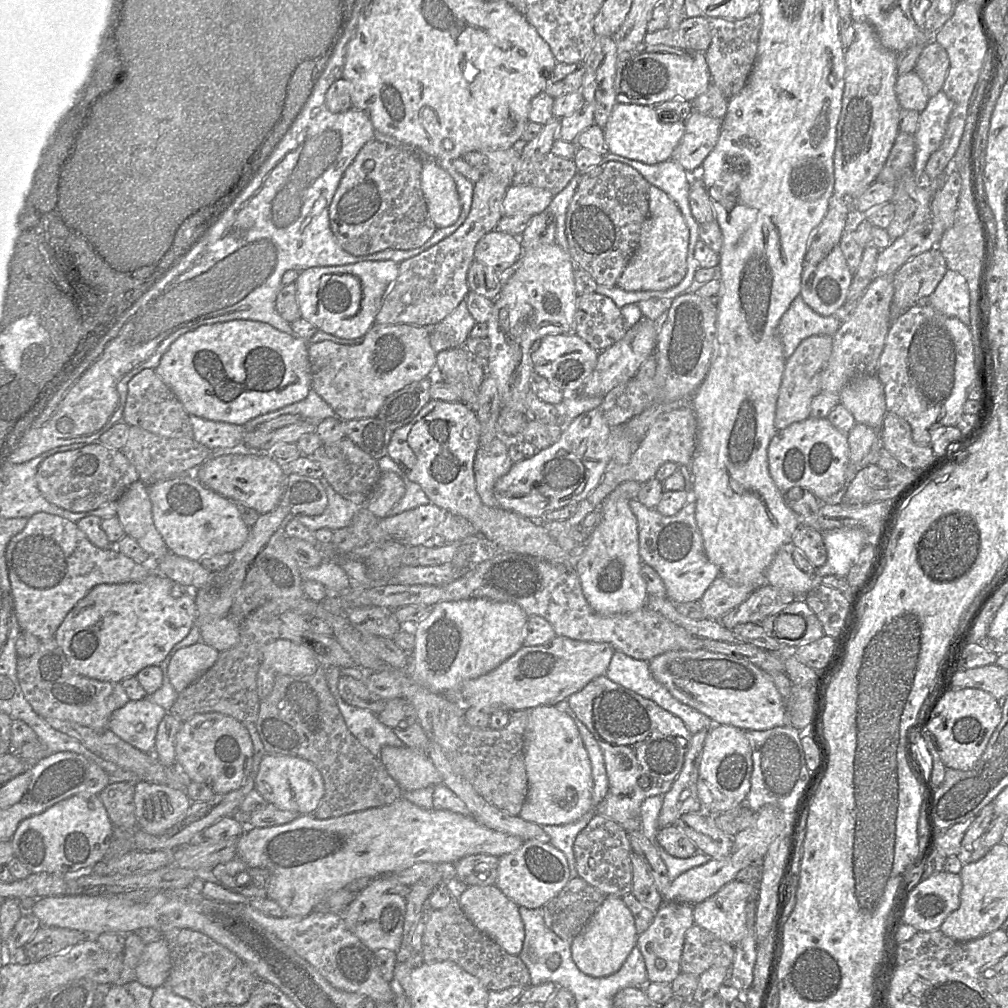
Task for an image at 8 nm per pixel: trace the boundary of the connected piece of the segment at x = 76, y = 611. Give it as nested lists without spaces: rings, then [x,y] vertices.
[[[161,573],[151,574],[139,582],[96,585],[66,615],[54,638],[78,674],[102,682],[121,682],[147,666],[159,666],[172,647],[188,634],[196,616],[193,589],[187,589]]]

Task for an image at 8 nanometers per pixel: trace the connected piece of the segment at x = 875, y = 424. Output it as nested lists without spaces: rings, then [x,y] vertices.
[[[877,375],[858,377],[850,381],[841,390],[839,401],[857,423],[881,430],[888,410],[884,388]]]

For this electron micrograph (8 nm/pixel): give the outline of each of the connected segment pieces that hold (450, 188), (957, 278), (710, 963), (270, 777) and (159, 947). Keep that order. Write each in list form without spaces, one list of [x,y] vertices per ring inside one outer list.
[[[422,156],[421,187],[429,215],[436,228],[454,224],[461,213],[461,204],[452,176],[437,161]]]
[[[947,270],[943,279],[925,303],[938,312],[970,325],[970,293],[966,279],[958,272]]]
[[[694,924],[686,934],[680,960],[681,972],[700,976],[711,967],[730,968],[734,946]]]
[[[265,753],[254,775],[254,788],[267,803],[299,815],[312,814],[324,795],[324,782],[318,769],[306,759],[289,755]]]
[[[161,937],[145,945],[136,968],[135,980],[154,989],[163,985],[170,969],[169,948]]]

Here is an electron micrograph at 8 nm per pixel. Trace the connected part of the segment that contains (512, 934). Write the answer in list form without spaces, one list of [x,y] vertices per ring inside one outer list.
[[[469,885],[457,899],[457,905],[478,930],[486,934],[504,951],[514,956],[519,955],[524,941],[524,926],[518,906],[495,885]]]

